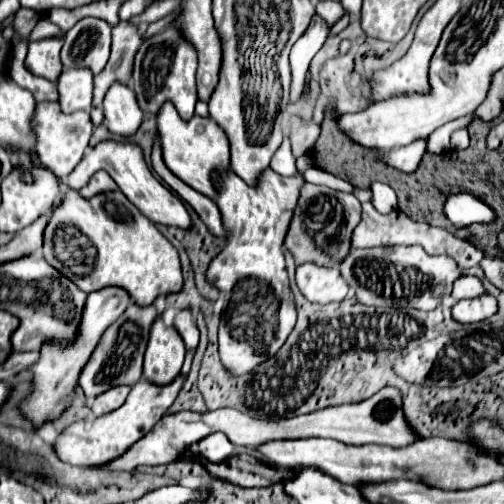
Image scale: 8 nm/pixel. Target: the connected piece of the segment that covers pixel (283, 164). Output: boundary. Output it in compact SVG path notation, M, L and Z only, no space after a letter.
M288 138L282 140L282 146L280 146L278 152L274 154L270 168L274 168L274 170L276 170L278 174L282 174L282 176L292 176L292 174L296 174L296 164L294 164L294 156L292 156L292 152L290 152L290 140L288 140Z

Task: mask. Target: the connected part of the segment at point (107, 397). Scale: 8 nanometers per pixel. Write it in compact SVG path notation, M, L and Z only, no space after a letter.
M120 386L120 388L112 388L104 394L100 394L94 402L92 402L92 412L94 416L104 416L116 408L120 408L126 402L126 396L130 392L130 386Z

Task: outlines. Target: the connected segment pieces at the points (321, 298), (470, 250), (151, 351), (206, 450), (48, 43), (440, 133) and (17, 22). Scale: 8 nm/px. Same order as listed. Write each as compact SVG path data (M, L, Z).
M302 264L296 272L296 286L306 300L316 304L330 304L344 300L348 284L340 276L338 268L320 268L316 264Z
M364 202L362 204L362 220L356 226L356 232L352 234L352 246L354 248L374 248L374 246L396 246L396 244L402 244L402 246L418 244L426 250L426 254L448 254L464 270L478 264L484 258L484 254L476 246L472 246L468 240L456 238L454 234L450 234L444 228L434 228L424 222L414 222L408 216L404 216L404 212L400 212L400 210L390 212L390 214L380 214L370 202Z
M158 318L150 330L150 342L144 356L144 378L152 384L170 384L184 364L184 344L176 336L176 328L166 328Z
M216 432L216 436L208 436L208 440L200 440L198 450L212 464L226 462L234 454L234 446L228 444L228 438L220 436L218 432Z
M46 38L46 40L36 40L28 44L28 54L26 54L26 68L40 78L46 78L50 82L56 82L62 64L60 64L60 48L62 48L62 38Z
M470 113L466 115L466 118L456 119L437 128L426 140L426 152L430 152L430 154L442 154L448 148L448 144L450 144L450 134L454 130L457 130L457 128L468 126L473 117L474 114Z
M20 8L20 10L14 14L14 22L12 22L14 34L16 34L20 40L28 42L30 32L32 32L32 28L36 26L38 18L40 18L40 16L38 16L36 12L32 12L32 10L28 10L28 8Z

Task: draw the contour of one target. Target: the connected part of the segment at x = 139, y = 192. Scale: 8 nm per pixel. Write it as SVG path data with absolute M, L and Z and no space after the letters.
M104 140L98 146L92 148L92 152L86 152L84 160L70 172L66 186L70 190L80 190L84 188L84 184L88 184L88 180L98 172L104 170L112 176L112 180L118 184L118 188L126 194L126 198L136 204L136 208L140 208L140 212L144 212L144 216L148 216L154 224L164 224L164 226L174 226L174 228L182 228L188 230L192 228L192 218L184 206L184 202L164 184L160 184L154 174L148 170L146 162L144 162L144 154L140 150L140 146L130 144L130 142L114 142L114 140Z

